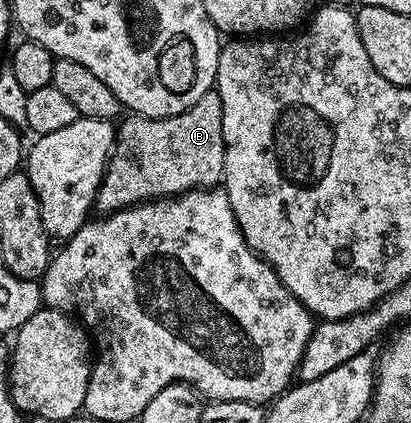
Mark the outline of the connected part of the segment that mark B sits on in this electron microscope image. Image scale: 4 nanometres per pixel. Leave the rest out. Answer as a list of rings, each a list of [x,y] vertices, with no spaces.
[[[214,88],[177,116],[151,119],[125,115],[116,130],[116,145],[96,195],[95,211],[121,212],[153,198],[167,198],[194,188],[211,188],[221,183],[224,166],[222,98]]]

